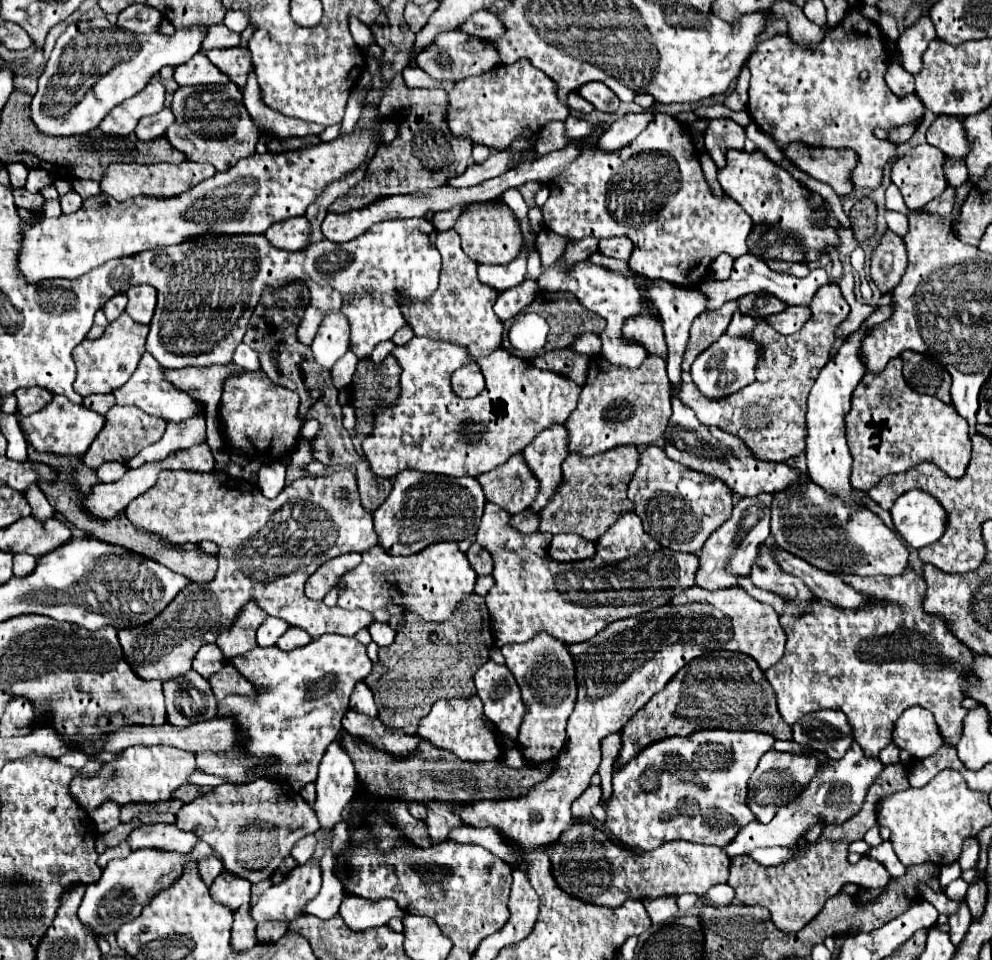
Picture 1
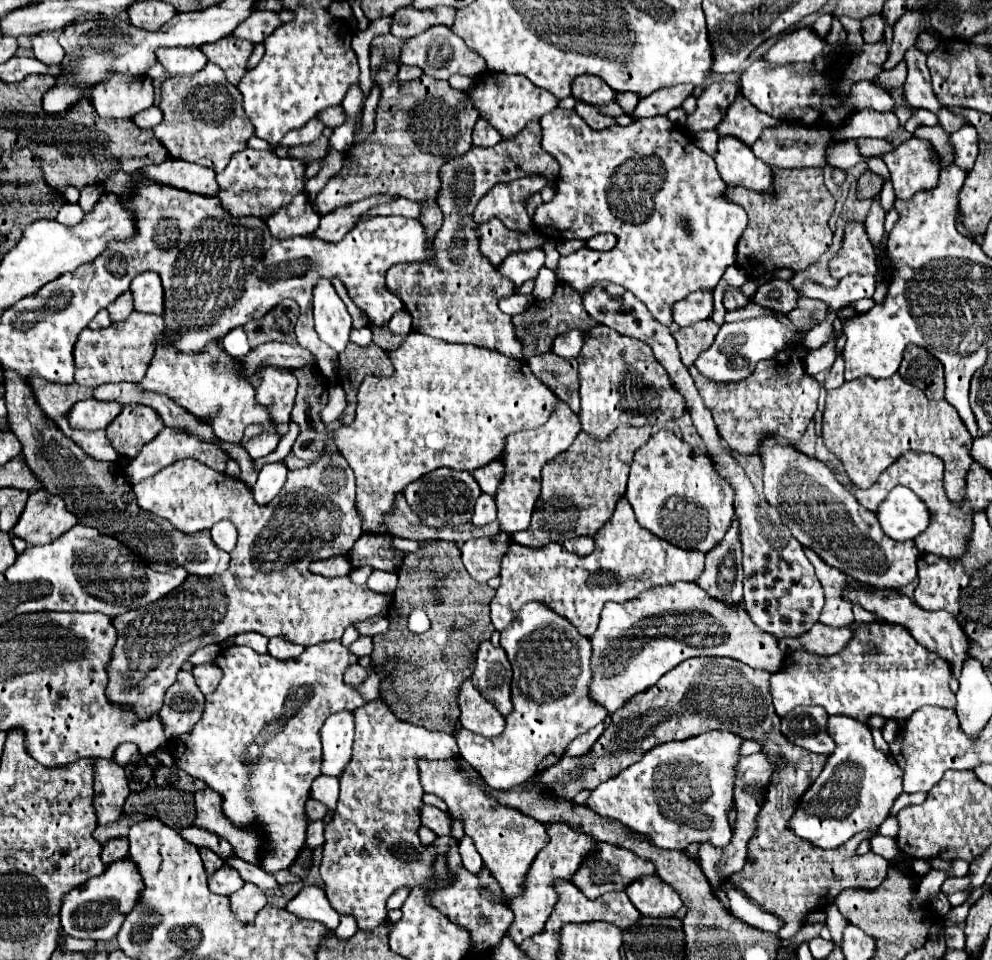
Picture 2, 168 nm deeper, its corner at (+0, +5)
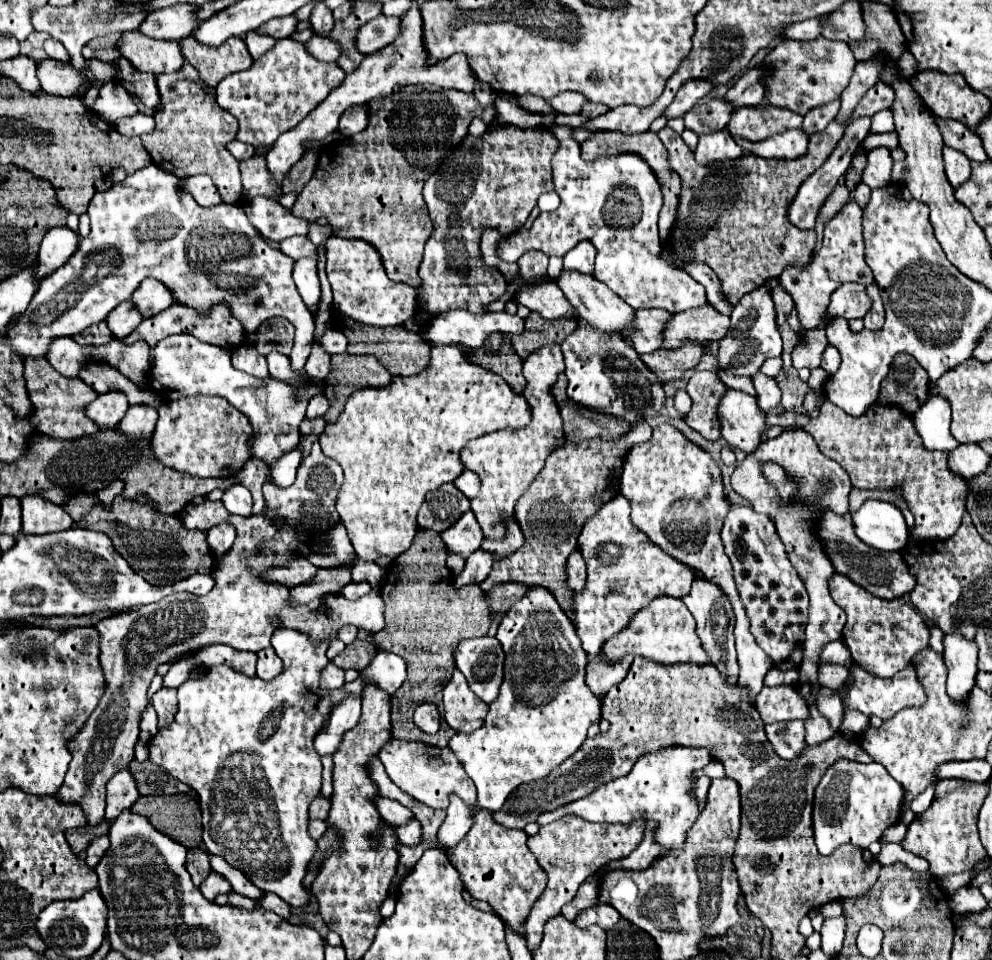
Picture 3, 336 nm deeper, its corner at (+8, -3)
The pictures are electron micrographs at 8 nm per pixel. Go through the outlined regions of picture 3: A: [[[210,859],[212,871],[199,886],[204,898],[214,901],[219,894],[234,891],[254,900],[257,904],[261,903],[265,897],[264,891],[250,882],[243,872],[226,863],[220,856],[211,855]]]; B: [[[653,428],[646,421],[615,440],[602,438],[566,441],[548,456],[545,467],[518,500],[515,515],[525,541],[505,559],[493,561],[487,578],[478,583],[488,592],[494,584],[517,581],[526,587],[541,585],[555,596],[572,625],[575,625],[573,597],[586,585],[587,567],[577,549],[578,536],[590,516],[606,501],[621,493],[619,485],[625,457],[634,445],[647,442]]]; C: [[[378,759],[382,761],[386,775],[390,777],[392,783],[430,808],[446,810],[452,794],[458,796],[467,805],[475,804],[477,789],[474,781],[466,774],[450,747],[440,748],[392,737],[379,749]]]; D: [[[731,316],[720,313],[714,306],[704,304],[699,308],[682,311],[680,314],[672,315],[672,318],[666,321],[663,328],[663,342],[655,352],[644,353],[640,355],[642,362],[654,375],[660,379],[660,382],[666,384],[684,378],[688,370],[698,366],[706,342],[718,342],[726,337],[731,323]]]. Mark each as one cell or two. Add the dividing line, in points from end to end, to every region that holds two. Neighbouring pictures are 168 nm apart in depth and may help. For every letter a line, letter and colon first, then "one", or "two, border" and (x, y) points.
A: two, border (212, 871), (217, 871), (233, 890)
B: two, border (577, 549), (566, 561), (567, 584), (574, 593)
C: one
D: two, border (703, 348), (686, 342), (673, 350), (659, 349)

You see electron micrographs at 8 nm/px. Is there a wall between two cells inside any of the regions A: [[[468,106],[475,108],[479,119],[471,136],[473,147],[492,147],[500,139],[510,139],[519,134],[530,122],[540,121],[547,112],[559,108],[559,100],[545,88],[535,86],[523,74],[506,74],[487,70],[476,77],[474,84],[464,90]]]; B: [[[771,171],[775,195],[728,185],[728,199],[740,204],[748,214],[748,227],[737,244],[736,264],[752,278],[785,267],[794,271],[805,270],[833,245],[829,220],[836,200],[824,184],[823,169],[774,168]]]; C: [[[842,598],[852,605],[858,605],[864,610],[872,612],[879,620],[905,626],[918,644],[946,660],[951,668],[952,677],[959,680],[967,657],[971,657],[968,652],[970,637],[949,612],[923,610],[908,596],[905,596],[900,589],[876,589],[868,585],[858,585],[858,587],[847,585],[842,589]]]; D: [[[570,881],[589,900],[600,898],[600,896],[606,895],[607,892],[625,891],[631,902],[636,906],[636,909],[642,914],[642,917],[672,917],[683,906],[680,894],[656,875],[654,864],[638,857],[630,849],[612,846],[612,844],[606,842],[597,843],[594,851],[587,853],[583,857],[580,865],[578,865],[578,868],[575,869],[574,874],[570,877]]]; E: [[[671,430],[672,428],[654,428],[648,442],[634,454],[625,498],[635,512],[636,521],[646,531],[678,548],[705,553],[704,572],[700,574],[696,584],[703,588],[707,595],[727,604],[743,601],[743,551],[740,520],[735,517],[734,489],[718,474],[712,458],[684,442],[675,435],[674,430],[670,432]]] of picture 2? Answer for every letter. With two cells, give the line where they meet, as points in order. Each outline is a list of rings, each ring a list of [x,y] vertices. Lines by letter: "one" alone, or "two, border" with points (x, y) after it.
A: two, border (479, 118), (481, 117), (501, 138)
B: one
C: one
D: two, border (655, 875), (640, 877), (624, 890)
E: two, border (734, 516), (730, 520), (723, 536), (705, 553)

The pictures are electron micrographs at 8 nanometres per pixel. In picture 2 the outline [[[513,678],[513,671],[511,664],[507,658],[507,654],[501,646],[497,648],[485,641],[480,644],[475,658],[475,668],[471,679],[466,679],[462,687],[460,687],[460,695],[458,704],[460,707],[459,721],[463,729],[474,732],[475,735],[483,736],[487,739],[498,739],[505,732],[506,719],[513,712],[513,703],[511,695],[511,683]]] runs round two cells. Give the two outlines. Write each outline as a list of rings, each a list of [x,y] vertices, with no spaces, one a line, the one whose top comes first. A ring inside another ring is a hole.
[[[490,641],[482,642],[476,653],[471,682],[483,698],[494,704],[502,717],[513,712],[512,678],[512,667],[504,649],[494,647]]]
[[[466,679],[460,687],[458,704],[461,712],[458,723],[463,729],[487,739],[498,739],[505,732],[505,717],[482,697],[471,679]]]

